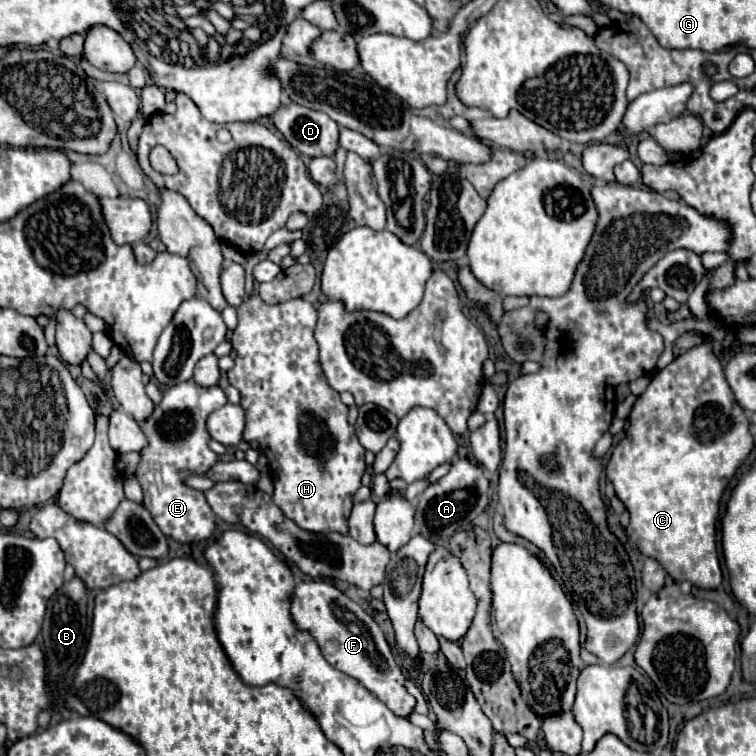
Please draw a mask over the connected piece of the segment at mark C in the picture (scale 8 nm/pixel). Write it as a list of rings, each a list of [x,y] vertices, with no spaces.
[[[697,345],[693,349],[689,349],[687,353],[679,355],[673,363],[669,363],[665,369],[661,369],[649,383],[649,387],[645,389],[645,393],[641,393],[631,409],[631,415],[629,415],[629,429],[627,429],[627,435],[623,437],[623,441],[619,441],[619,445],[615,447],[615,451],[611,453],[611,459],[605,467],[607,471],[607,477],[613,481],[613,487],[615,487],[615,493],[617,497],[625,503],[629,515],[631,515],[631,525],[627,527],[627,533],[633,541],[639,541],[641,543],[641,553],[647,555],[647,557],[653,557],[657,559],[665,569],[667,573],[675,579],[675,581],[691,581],[693,585],[701,587],[701,589],[717,589],[721,585],[721,565],[719,565],[719,555],[717,555],[717,513],[719,513],[719,501],[729,485],[729,479],[735,477],[737,469],[745,463],[745,459],[749,457],[749,453],[753,451],[755,447],[755,437],[749,433],[749,417],[745,415],[745,411],[741,409],[741,405],[735,401],[735,395],[725,379],[725,373],[723,373],[723,365],[719,363],[719,359],[713,355],[711,347],[709,345]]]

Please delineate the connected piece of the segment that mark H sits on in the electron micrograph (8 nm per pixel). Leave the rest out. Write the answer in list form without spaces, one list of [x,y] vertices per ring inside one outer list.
[[[251,295],[247,301],[243,301],[237,307],[237,317],[239,317],[239,323],[237,323],[237,327],[233,331],[233,337],[231,337],[231,343],[233,343],[233,349],[235,349],[237,357],[235,357],[235,367],[231,371],[227,371],[227,379],[233,387],[239,389],[241,407],[247,413],[247,425],[245,425],[243,439],[245,441],[257,441],[261,453],[269,459],[271,479],[273,479],[273,485],[275,485],[273,503],[277,507],[281,507],[281,511],[289,519],[293,519],[297,525],[301,525],[301,529],[309,529],[309,531],[315,531],[315,533],[329,533],[329,529],[339,531],[339,533],[347,533],[347,517],[349,517],[349,509],[353,507],[353,493],[361,487],[361,475],[365,471],[365,449],[359,443],[359,439],[355,435],[355,429],[347,423],[347,407],[343,405],[339,393],[329,387],[329,383],[325,381],[325,375],[321,371],[319,345],[313,337],[313,329],[315,329],[315,323],[317,323],[317,309],[311,303],[307,303],[305,299],[289,299],[285,303],[267,305],[265,301],[261,301],[259,295]]]

